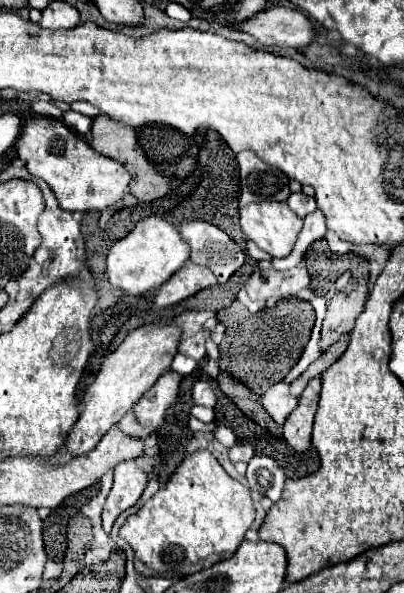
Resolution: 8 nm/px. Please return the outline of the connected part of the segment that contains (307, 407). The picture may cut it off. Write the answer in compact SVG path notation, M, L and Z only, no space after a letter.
M315 377L309 381L309 387L299 397L299 405L291 411L291 415L283 425L283 437L295 451L307 451L311 445L311 429L319 393L321 393L321 377Z

